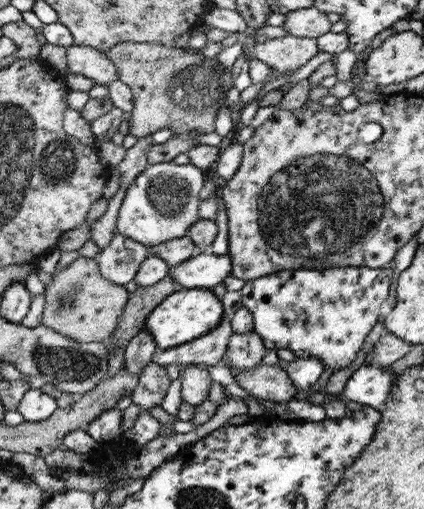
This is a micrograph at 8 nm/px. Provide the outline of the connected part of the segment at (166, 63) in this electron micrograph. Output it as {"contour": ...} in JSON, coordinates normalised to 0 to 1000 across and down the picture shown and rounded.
{"contour":[[[295,83],[264,90],[259,98],[245,100],[245,108],[255,108],[255,116],[264,118],[271,126],[278,141],[278,155],[292,161],[292,165],[300,165],[314,179],[316,216],[311,216],[311,230],[304,236],[304,261],[311,263],[311,267],[335,269],[361,265],[366,259],[382,255],[382,251],[406,251],[406,255],[410,255],[410,267],[439,263],[439,259],[448,259],[448,255],[458,255],[458,259],[467,259],[467,255],[472,255],[476,263],[495,263],[495,259],[505,259],[505,240],[509,240],[509,228],[514,228],[517,214],[526,208],[528,189],[542,173],[552,173],[547,138],[531,138],[528,130],[514,124],[514,116],[509,116],[509,112],[491,114],[476,102],[453,104],[450,100],[439,100],[434,92],[415,92],[415,88],[406,88],[403,84],[316,83]]]}

